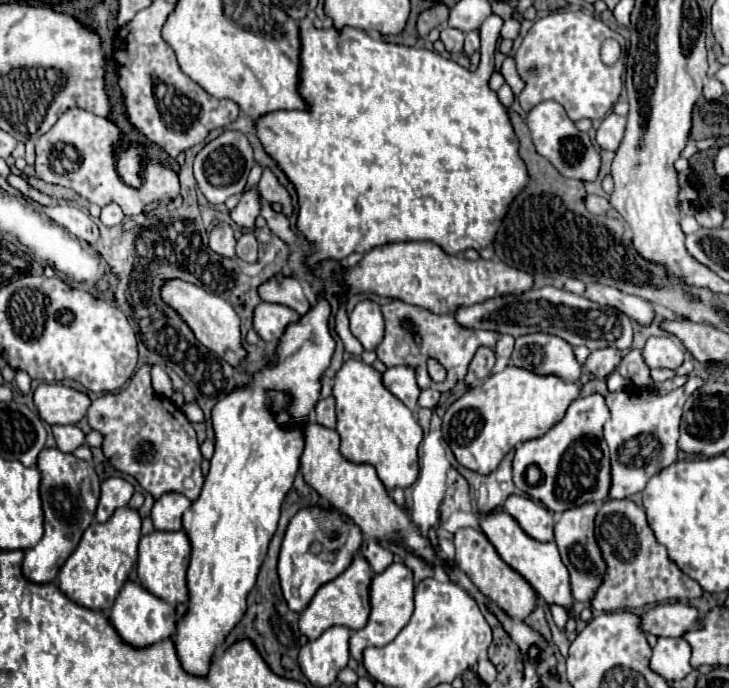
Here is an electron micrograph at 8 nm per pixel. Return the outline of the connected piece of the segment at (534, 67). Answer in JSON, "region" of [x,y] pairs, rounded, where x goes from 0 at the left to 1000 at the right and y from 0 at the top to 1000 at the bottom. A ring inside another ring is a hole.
{"region":[[[765,15],[735,29],[705,78],[711,108],[722,119],[722,128],[711,140],[716,160],[724,166],[741,148],[760,145],[774,154],[779,172],[787,177],[796,172],[829,172],[850,140],[859,90],[856,76],[853,84],[840,96],[831,96],[823,87],[823,61],[831,55],[842,55],[856,67],[856,55],[848,47],[837,44],[826,29],[818,29],[812,20],[798,15]]]}

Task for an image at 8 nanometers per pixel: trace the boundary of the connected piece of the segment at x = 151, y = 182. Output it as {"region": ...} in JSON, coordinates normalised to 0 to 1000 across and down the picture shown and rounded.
{"region":[[[99,157],[91,160],[80,177],[49,206],[49,256],[69,267],[82,267],[99,273],[104,282],[129,294],[134,299],[148,299],[151,294],[162,297],[173,314],[189,314],[200,297],[219,294],[230,297],[247,285],[244,253],[214,233],[214,244],[203,244],[200,265],[192,276],[167,265],[159,250],[159,218],[170,195],[148,172],[137,172],[121,160]]]}

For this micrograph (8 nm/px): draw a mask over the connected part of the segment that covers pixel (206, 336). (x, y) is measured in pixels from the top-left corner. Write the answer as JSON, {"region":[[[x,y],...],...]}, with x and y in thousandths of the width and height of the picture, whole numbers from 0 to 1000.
{"region":[[[233,407],[222,419],[222,436],[233,442],[255,465],[255,471],[263,477],[269,491],[285,509],[296,512],[318,535],[329,535],[329,529],[337,520],[337,506],[332,503],[332,488],[329,488],[329,462],[307,433],[280,424],[277,419],[269,419],[266,413],[252,413],[250,407]]]}

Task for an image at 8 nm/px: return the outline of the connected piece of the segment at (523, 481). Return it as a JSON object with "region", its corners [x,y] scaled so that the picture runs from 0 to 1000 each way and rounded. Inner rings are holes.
{"region":[[[812,573],[790,578],[768,613],[749,631],[722,640],[708,651],[705,703],[730,727],[741,727],[754,744],[776,744],[807,730],[831,730],[837,715],[837,663],[826,631],[829,613],[837,608],[829,576]]]}

